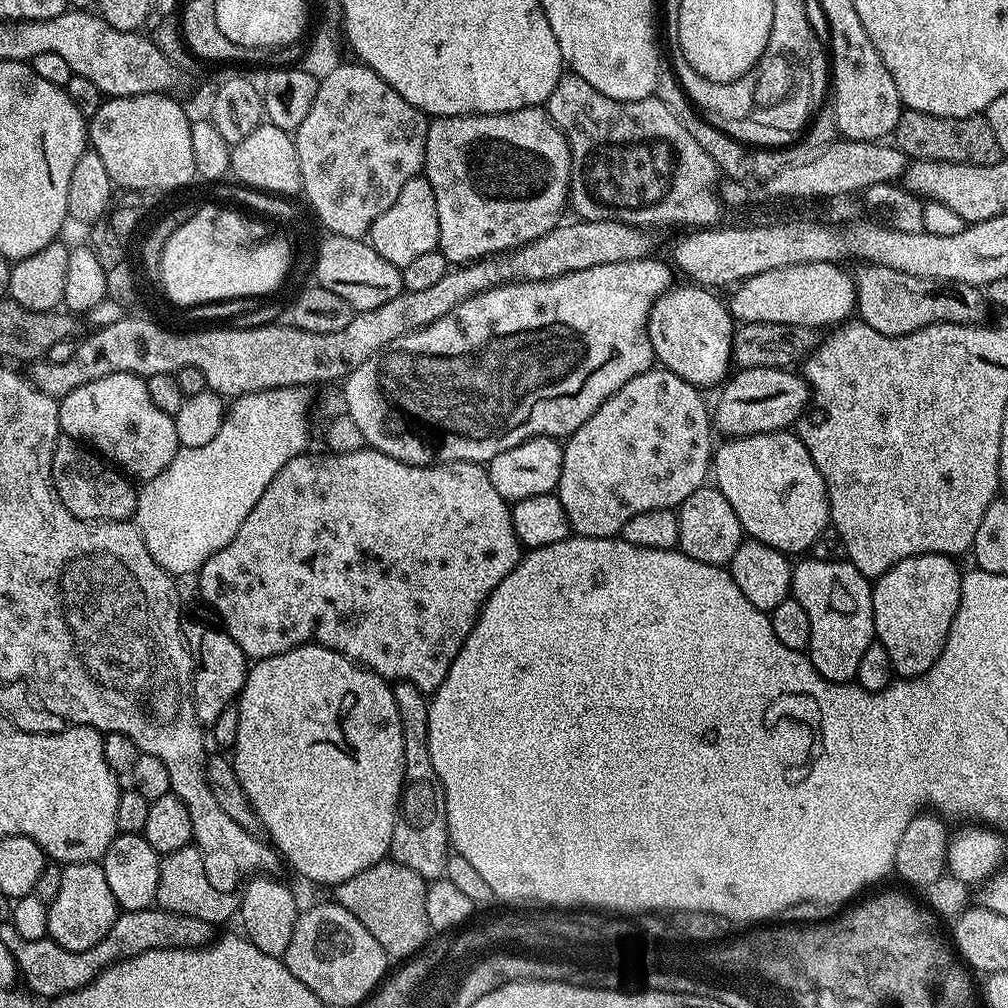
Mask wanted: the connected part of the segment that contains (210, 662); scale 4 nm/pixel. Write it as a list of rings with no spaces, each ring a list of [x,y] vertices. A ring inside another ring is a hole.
[[[188,619],[182,624],[184,642],[188,645],[188,653],[192,655],[194,714],[201,726],[212,725],[222,710],[233,707],[240,691],[244,689],[250,667],[249,657],[245,656],[238,642],[234,642],[234,638],[230,638],[227,632],[216,628]]]

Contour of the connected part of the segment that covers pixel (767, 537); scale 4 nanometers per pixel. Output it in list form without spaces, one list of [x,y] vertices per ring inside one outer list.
[[[792,430],[737,436],[725,439],[723,443],[721,448],[719,445],[715,449],[710,472],[714,477],[714,487],[723,494],[726,502],[730,502],[730,506],[734,506],[734,514],[738,514],[741,528],[751,539],[779,552],[807,553],[818,538],[818,534],[822,534],[830,524],[826,482],[822,474],[818,474],[818,466],[814,466],[814,458],[810,458],[810,450],[806,450],[800,437]]]

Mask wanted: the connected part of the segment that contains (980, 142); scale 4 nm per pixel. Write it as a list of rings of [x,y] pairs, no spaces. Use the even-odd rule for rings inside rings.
[[[901,111],[894,133],[896,147],[902,149],[912,160],[937,160],[990,166],[1005,159],[1002,146],[994,138],[987,119],[983,115],[966,118],[942,118],[925,112]]]

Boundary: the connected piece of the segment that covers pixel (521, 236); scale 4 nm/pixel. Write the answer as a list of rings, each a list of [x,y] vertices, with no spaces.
[[[543,107],[523,108],[513,112],[503,112],[493,116],[438,116],[429,123],[426,134],[426,154],[422,174],[430,182],[430,190],[434,190],[434,202],[438,202],[438,230],[440,231],[439,251],[448,259],[449,265],[459,266],[481,260],[483,256],[494,256],[498,252],[510,252],[520,248],[534,238],[546,234],[561,223],[560,216],[566,212],[568,204],[568,183],[570,182],[570,150],[568,139],[560,128],[549,118]]]

